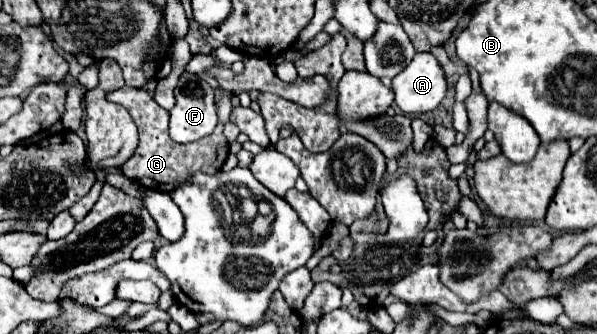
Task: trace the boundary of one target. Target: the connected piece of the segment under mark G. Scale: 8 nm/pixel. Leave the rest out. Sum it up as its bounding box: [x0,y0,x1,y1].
[107,86,233,192]

